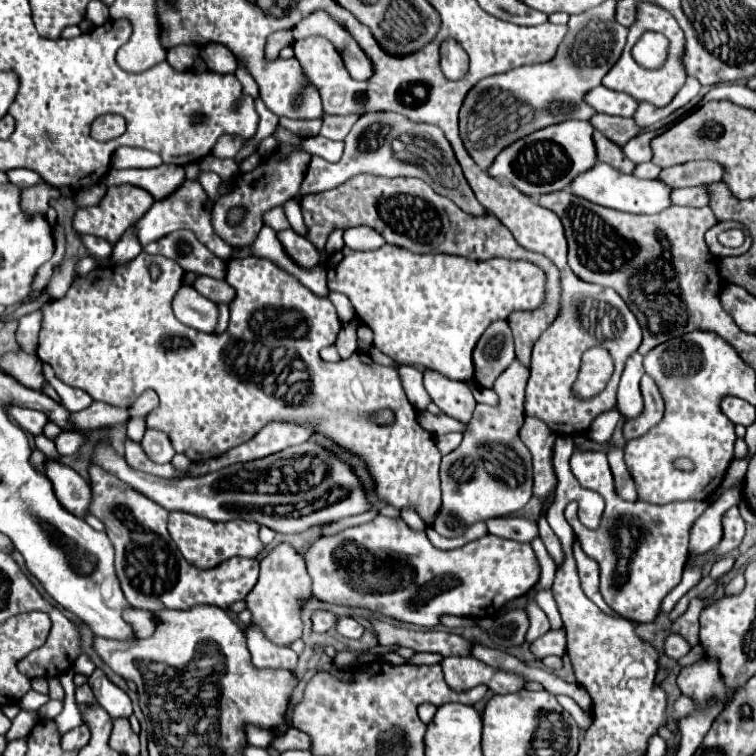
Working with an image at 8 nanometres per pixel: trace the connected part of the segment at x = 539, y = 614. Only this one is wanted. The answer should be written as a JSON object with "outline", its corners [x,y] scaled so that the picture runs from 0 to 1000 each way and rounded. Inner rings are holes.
{"outline":[[[704,779],[697,787],[698,799],[696,807],[700,819],[702,819],[702,827],[700,827],[697,843],[694,843],[697,851],[705,851],[710,843],[716,843],[716,840],[721,840],[726,835],[726,819],[724,819],[724,813],[713,806],[713,800],[706,795],[709,786],[710,782]]]}

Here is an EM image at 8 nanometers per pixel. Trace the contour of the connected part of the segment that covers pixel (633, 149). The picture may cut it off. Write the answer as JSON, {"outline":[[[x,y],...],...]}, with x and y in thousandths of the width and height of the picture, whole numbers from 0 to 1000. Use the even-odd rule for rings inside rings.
{"outline":[[[877,168],[869,173],[853,173],[853,176],[845,176],[843,181],[837,181],[837,184],[824,194],[824,202],[827,202],[837,216],[861,213],[861,208],[864,208],[864,200],[861,200],[861,184],[880,173],[881,168]]]}

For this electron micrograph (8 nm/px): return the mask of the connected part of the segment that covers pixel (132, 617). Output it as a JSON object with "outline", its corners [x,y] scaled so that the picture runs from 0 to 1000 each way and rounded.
{"outline":[[[171,800],[168,806],[163,806],[163,819],[173,827],[176,843],[194,844],[205,835],[206,823],[197,808],[187,808]]]}

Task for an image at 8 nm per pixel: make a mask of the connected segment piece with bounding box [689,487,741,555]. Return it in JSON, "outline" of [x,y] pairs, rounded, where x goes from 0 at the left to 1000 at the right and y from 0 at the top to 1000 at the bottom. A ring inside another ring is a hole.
{"outline":[[[964,644],[956,649],[956,655],[940,665],[933,679],[919,689],[914,700],[914,716],[911,729],[914,734],[930,734],[946,726],[956,710],[956,681],[980,663],[980,644]]]}

